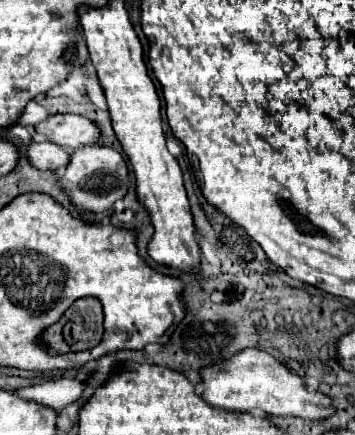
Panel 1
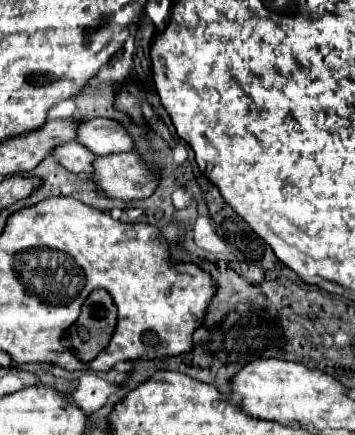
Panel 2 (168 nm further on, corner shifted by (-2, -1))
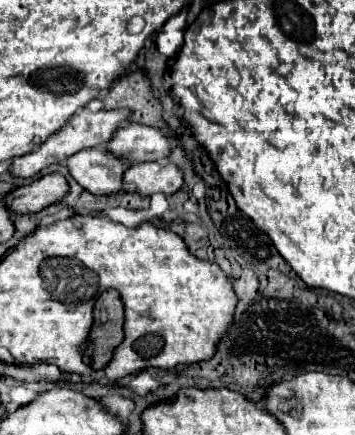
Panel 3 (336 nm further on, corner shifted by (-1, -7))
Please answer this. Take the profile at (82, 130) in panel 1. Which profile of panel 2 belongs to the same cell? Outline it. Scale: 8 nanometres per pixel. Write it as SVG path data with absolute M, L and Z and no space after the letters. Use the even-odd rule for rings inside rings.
M94 118L88 122L82 122L78 126L78 138L80 144L88 146L96 156L116 154L116 152L132 152L134 140L124 130L124 126L110 118Z

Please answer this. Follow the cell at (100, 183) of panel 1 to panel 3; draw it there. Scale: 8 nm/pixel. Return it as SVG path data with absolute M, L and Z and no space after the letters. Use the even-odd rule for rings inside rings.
M143 162L131 164L123 174L123 188L129 192L147 198L155 192L175 194L183 186L183 174L175 164L157 164L157 162Z

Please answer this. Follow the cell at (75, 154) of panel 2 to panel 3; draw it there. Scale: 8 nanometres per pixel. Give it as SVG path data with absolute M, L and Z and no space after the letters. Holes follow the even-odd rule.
M83 150L67 158L69 174L93 194L113 194L123 188L121 178L129 164L105 150Z

